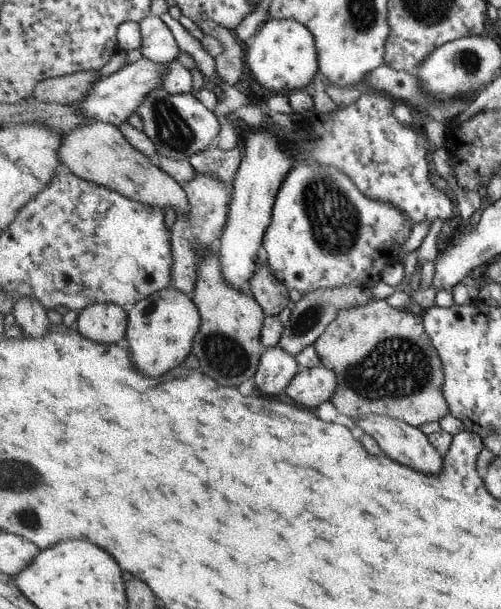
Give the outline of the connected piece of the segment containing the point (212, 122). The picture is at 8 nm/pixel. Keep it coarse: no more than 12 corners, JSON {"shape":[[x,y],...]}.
{"shape":[[165,87],[138,114],[163,156],[191,160],[219,120],[195,92]]}

